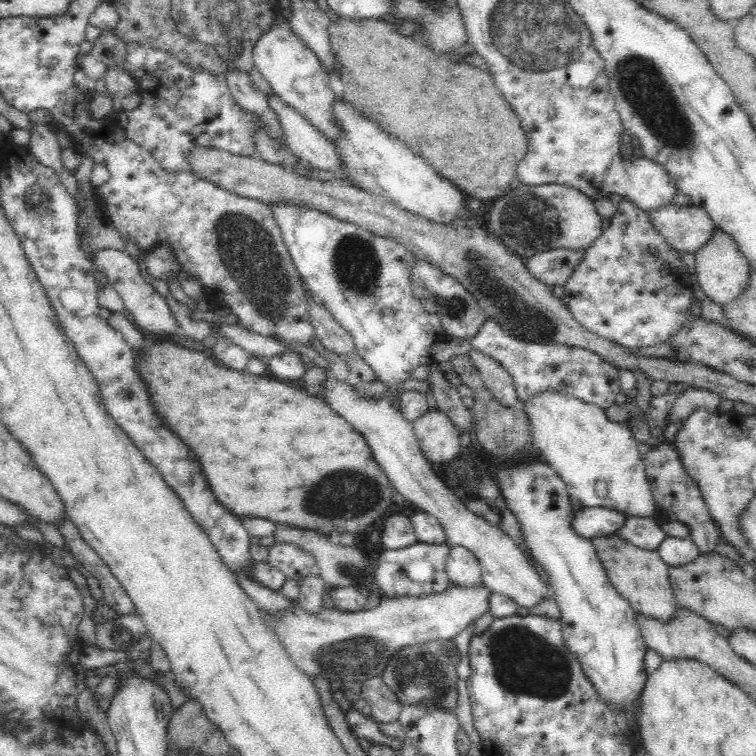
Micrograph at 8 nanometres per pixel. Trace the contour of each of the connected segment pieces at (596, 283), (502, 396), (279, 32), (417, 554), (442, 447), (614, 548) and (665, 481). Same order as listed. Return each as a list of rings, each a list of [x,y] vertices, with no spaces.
[[[623,197],[610,219],[610,226],[584,251],[580,264],[563,285],[566,292],[562,302],[581,327],[617,345],[636,350],[640,346],[666,344],[670,336],[682,329],[696,307],[694,282],[680,253],[656,231],[647,211]]]
[[[473,348],[467,352],[467,355],[472,364],[477,366],[484,385],[494,399],[507,407],[520,406],[512,377],[503,366],[496,362],[496,359]]]
[[[272,25],[260,35],[253,48],[253,66],[258,68],[273,92],[287,106],[304,115],[330,142],[341,135],[341,126],[335,122],[332,114],[336,94],[329,85],[329,68],[323,66],[317,54],[299,40],[290,26]]]
[[[414,542],[406,548],[398,550],[383,550],[375,562],[374,580],[379,590],[386,597],[396,596],[426,596],[426,594],[438,594],[450,587],[445,560],[449,553],[450,544],[424,544]]]
[[[429,408],[413,420],[413,431],[420,450],[431,463],[451,461],[464,450],[460,446],[461,432],[438,408]]]
[[[615,534],[594,536],[591,541],[606,569],[610,584],[630,603],[635,613],[660,622],[670,622],[676,616],[679,604],[669,581],[669,565],[660,558],[657,551],[638,548]]]
[[[667,443],[659,444],[653,446],[642,457],[649,485],[656,501],[655,506],[657,510],[660,510],[660,514],[664,514],[668,520],[677,516],[681,523],[688,526],[691,530],[689,534],[691,541],[702,553],[712,553],[712,550],[716,550],[720,533],[713,525],[712,517],[700,494],[699,486],[696,486],[696,483],[689,478],[690,474],[681,465],[675,446]]]

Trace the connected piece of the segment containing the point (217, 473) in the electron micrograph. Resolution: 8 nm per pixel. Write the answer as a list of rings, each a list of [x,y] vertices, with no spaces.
[[[154,343],[144,347],[141,357],[135,360],[135,368],[142,377],[142,381],[148,385],[148,393],[153,404],[153,409],[159,418],[164,420],[170,430],[180,436],[184,444],[190,446],[190,450],[198,456],[204,476],[208,480],[208,486],[214,493],[217,501],[233,512],[238,518],[249,516],[250,518],[265,518],[276,524],[284,524],[294,528],[314,531],[320,535],[334,535],[336,533],[362,533],[367,526],[380,518],[392,503],[396,501],[396,491],[392,486],[386,473],[377,465],[373,459],[370,447],[366,439],[344,420],[340,418],[331,406],[322,399],[316,398],[316,394],[308,388],[296,388],[289,382],[278,381],[269,375],[254,375],[248,370],[237,371],[218,365],[211,355],[200,351],[188,350],[185,347],[173,343]]]

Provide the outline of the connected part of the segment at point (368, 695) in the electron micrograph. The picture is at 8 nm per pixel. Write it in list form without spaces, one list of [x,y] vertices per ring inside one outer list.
[[[370,677],[361,683],[361,696],[370,704],[372,718],[378,723],[398,720],[402,704],[396,693],[384,684],[382,677]]]

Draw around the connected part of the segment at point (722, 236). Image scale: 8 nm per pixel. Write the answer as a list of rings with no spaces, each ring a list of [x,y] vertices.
[[[714,228],[710,240],[706,242],[706,245],[701,250],[696,252],[695,257],[696,275],[698,275],[700,290],[712,302],[721,307],[726,307],[726,304],[730,304],[732,300],[736,300],[741,293],[747,290],[751,276],[751,266],[748,260],[742,255],[742,251],[738,249],[736,241],[730,234]]]

